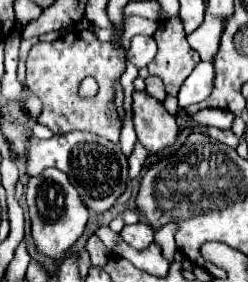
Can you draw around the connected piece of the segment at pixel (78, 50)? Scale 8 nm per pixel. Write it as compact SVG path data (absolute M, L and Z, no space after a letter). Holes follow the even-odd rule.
M68 31L66 37L54 43L38 43L32 47L26 59L26 83L28 89L42 101L42 113L38 123L50 127L56 135L70 131L90 131L100 137L106 137L112 143L118 143L122 121L114 115L110 107L114 79L124 73L124 53L122 49L110 47L110 43L98 41L92 31ZM86 77L96 77L100 91L94 99L80 99L76 95L78 83Z

